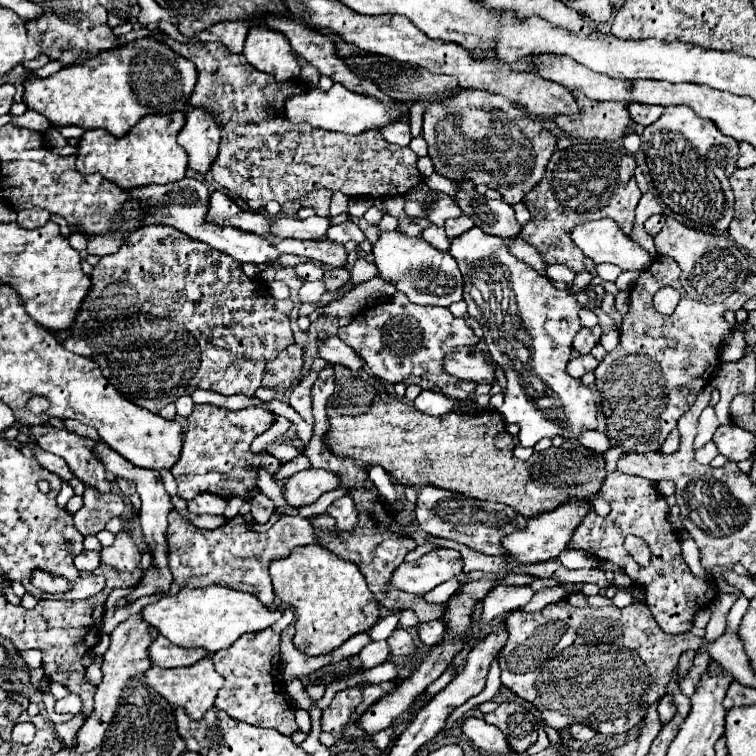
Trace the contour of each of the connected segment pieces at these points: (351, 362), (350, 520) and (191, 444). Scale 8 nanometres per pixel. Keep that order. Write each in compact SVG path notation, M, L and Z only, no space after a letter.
M330 336L330 344L322 344L318 348L318 356L328 360L330 364L342 364L350 370L360 370L362 368L360 356L350 346L346 346L338 336Z
M350 496L344 502L332 502L328 506L328 514L336 518L338 530L350 532L358 522L358 510L356 510L356 504L354 504L354 500Z
M196 404L192 414L186 418L188 430L184 432L182 452L172 468L172 474L178 482L178 496L190 500L202 492L210 492L226 500L232 496L244 498L256 488L260 468L266 468L266 472L270 474L278 472L278 468L282 466L278 458L268 452L250 452L252 440L266 432L274 424L274 418L276 416L264 408L246 408L230 412L212 404Z

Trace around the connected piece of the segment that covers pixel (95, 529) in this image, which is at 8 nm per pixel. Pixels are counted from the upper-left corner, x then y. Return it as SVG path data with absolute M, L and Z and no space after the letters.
M86 486L84 506L74 514L74 526L82 536L92 536L104 530L106 522L114 516L122 516L128 504L116 494L100 494Z

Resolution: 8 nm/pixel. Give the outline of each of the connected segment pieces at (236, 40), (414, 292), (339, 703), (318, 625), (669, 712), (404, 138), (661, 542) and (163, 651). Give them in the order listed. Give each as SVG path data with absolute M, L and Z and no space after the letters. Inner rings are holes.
M240 20L222 22L222 24L214 24L214 28L208 28L206 32L200 32L196 38L200 42L222 42L226 48L230 48L230 52L242 54L248 28L250 24L240 22Z
M398 230L382 232L380 240L372 246L372 254L378 274L396 282L396 290L404 292L410 302L422 306L450 306L462 300L462 274L456 260L448 252L432 248L426 240L408 238Z
M366 682L350 686L342 692L336 692L330 706L326 710L322 710L322 718L320 718L322 732L330 732L330 734L338 736L338 740L346 740L344 728L348 726L356 706L362 702L362 688L364 686L366 686Z
M300 546L288 558L274 560L270 576L282 604L290 604L296 610L294 644L306 656L332 652L350 636L370 630L380 618L378 600L374 600L358 566L334 556L324 546Z
M664 694L664 696L660 698L660 702L658 702L658 714L660 714L660 720L662 720L664 724L670 722L670 718L674 716L674 712L676 712L676 706L674 706L672 694Z
M392 122L388 126L378 128L378 132L390 142L390 144L398 144L398 146L408 146L412 136L410 136L410 128L402 122Z
M612 472L606 476L600 492L594 498L604 498L610 504L608 516L598 516L592 500L590 512L586 514L586 520L578 524L574 530L574 536L570 538L568 548L582 548L584 552L596 556L598 560L612 562L618 568L622 568L634 582L634 586L642 588L646 594L646 604L658 622L658 626L668 634L682 634L688 632L692 626L692 618L696 610L702 610L712 604L716 598L716 588L712 584L712 578L706 574L704 578L698 578L690 572L688 564L682 558L682 542L674 528L668 524L668 504L666 500L656 492L654 482L640 478L640 476L626 476L624 472ZM628 534L642 536L650 548L652 548L652 562L646 568L640 568L624 550L622 542Z
M158 636L154 644L150 644L150 660L152 664L158 664L162 668L180 668L180 666L192 666L198 660L206 658L208 652L202 648L178 648L164 636Z

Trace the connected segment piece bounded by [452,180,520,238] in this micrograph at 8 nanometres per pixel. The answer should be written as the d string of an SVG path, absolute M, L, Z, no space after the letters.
M470 180L452 182L456 188L456 204L460 210L474 220L478 228L486 234L494 234L500 238L516 238L520 234L520 226L514 218L514 210L510 204L502 200L490 200L484 194L476 192L476 186Z

